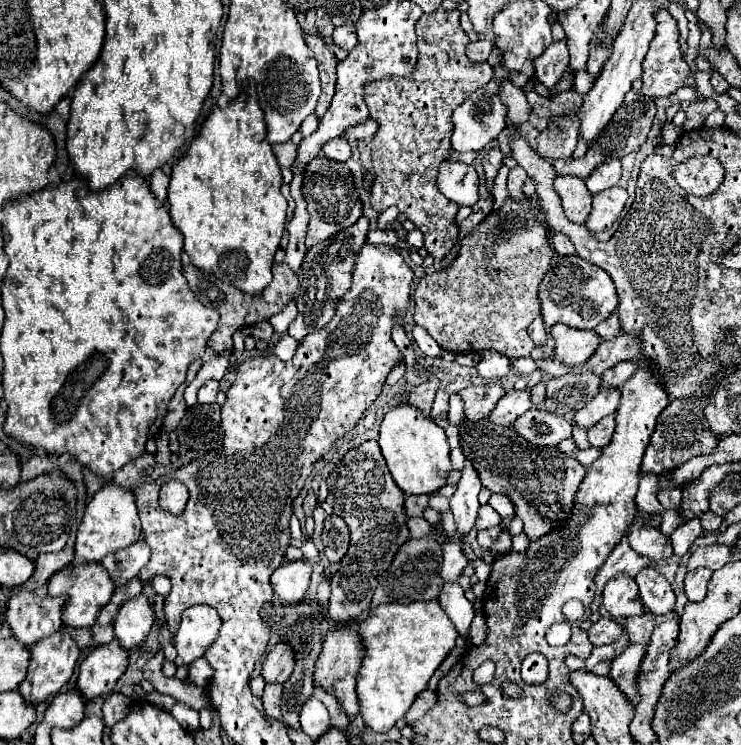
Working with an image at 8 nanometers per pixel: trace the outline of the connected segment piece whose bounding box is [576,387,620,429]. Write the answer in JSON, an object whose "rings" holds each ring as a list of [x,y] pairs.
{"rings":[[[602,387],[600,393],[584,409],[580,409],[576,413],[576,425],[580,425],[582,429],[590,429],[606,415],[614,415],[618,401],[620,401],[620,389],[604,389]]]}

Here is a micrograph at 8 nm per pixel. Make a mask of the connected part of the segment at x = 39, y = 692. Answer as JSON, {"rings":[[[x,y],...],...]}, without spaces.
{"rings":[[[58,631],[38,643],[34,643],[30,647],[30,669],[28,669],[28,677],[22,681],[22,685],[18,687],[18,691],[22,693],[22,697],[26,701],[30,701],[32,705],[42,703],[44,699],[56,695],[60,691],[62,685],[68,683],[68,679],[74,673],[76,661],[80,657],[80,647],[78,643],[72,639],[72,635],[68,631]]]}

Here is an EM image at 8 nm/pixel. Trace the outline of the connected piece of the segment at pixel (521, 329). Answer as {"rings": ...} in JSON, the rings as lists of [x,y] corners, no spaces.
{"rings":[[[506,199],[504,205],[496,211],[490,211],[486,219],[480,221],[476,229],[472,229],[460,245],[458,257],[442,271],[426,275],[418,281],[414,299],[414,323],[422,325],[434,341],[452,353],[472,353],[494,349],[506,357],[528,357],[534,349],[534,343],[528,337],[528,325],[540,315],[538,301],[538,285],[548,271],[546,261],[542,261],[544,251],[544,217],[540,215],[540,207],[526,207],[526,215],[522,215],[522,203],[516,199]]]}

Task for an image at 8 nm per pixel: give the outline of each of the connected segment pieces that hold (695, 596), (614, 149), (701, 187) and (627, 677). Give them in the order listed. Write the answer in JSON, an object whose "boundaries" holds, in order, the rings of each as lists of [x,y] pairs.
{"boundaries":[[[[694,569],[686,573],[686,581],[684,581],[684,591],[688,601],[702,601],[706,597],[706,585],[712,577],[712,569]]],[[[632,89],[630,93],[626,93],[624,103],[620,105],[618,113],[614,113],[614,117],[610,119],[610,125],[606,125],[606,133],[602,133],[602,137],[598,137],[598,141],[594,141],[594,145],[588,147],[586,157],[584,159],[566,159],[566,161],[555,160],[552,165],[554,165],[556,173],[576,175],[580,179],[586,179],[594,169],[598,169],[598,165],[602,165],[602,161],[608,161],[610,157],[614,157],[618,161],[624,159],[626,155],[634,153],[640,145],[646,143],[650,127],[652,127],[652,121],[654,121],[654,115],[656,115],[654,99],[644,97],[644,95],[640,95],[640,91]]],[[[710,155],[690,157],[686,163],[674,169],[676,183],[690,195],[710,195],[724,179],[724,171],[718,159]]],[[[628,645],[628,649],[612,659],[612,681],[626,693],[626,697],[636,705],[638,703],[638,691],[636,691],[636,675],[640,669],[640,663],[644,659],[646,645]]]]}

